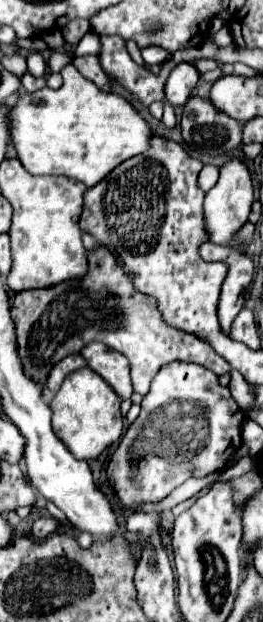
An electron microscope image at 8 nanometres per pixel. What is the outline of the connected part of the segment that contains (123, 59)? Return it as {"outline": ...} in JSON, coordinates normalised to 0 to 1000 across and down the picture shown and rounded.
{"outline":[[[392,56],[376,98],[414,127],[437,127],[460,140],[506,150],[544,169],[574,169],[582,162],[620,162],[620,137],[627,121],[574,117],[551,108],[529,108],[483,85],[475,66],[452,56]]]}

